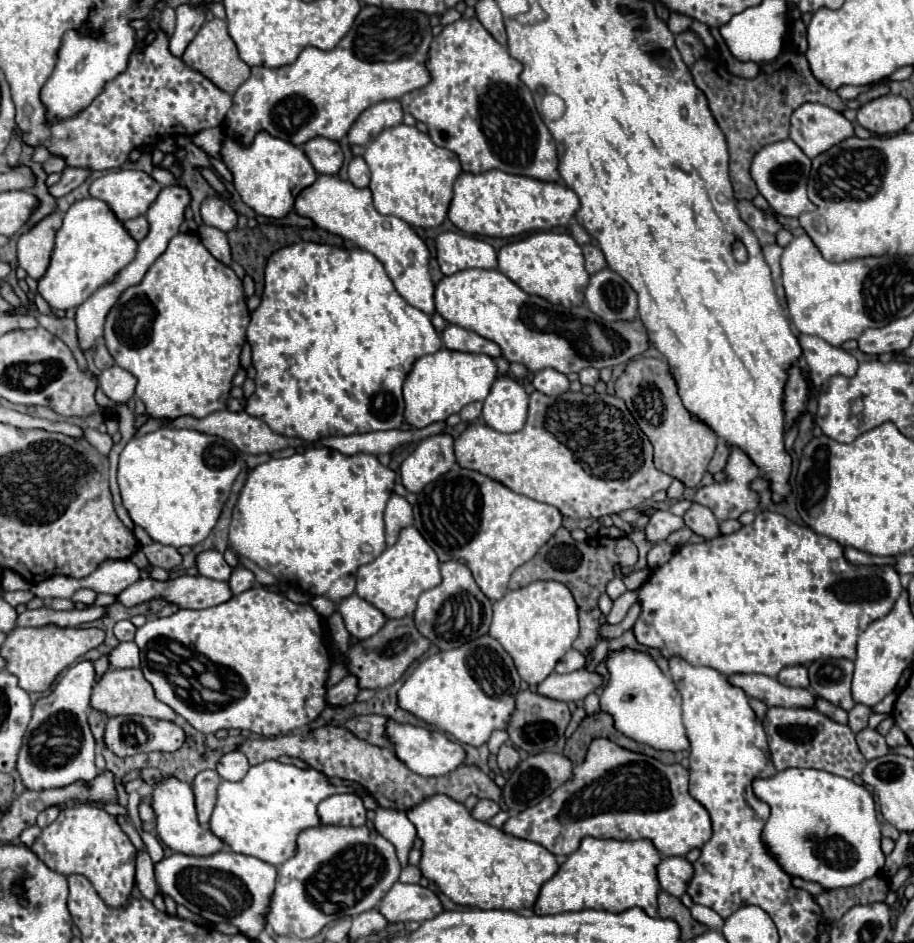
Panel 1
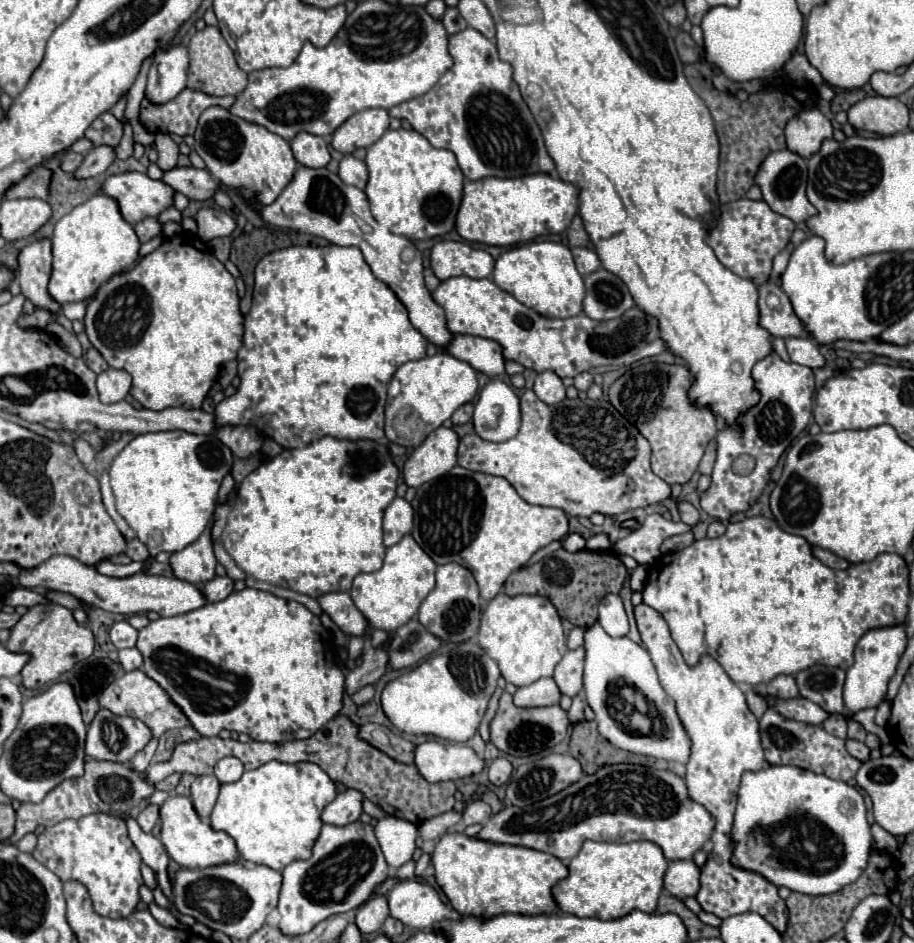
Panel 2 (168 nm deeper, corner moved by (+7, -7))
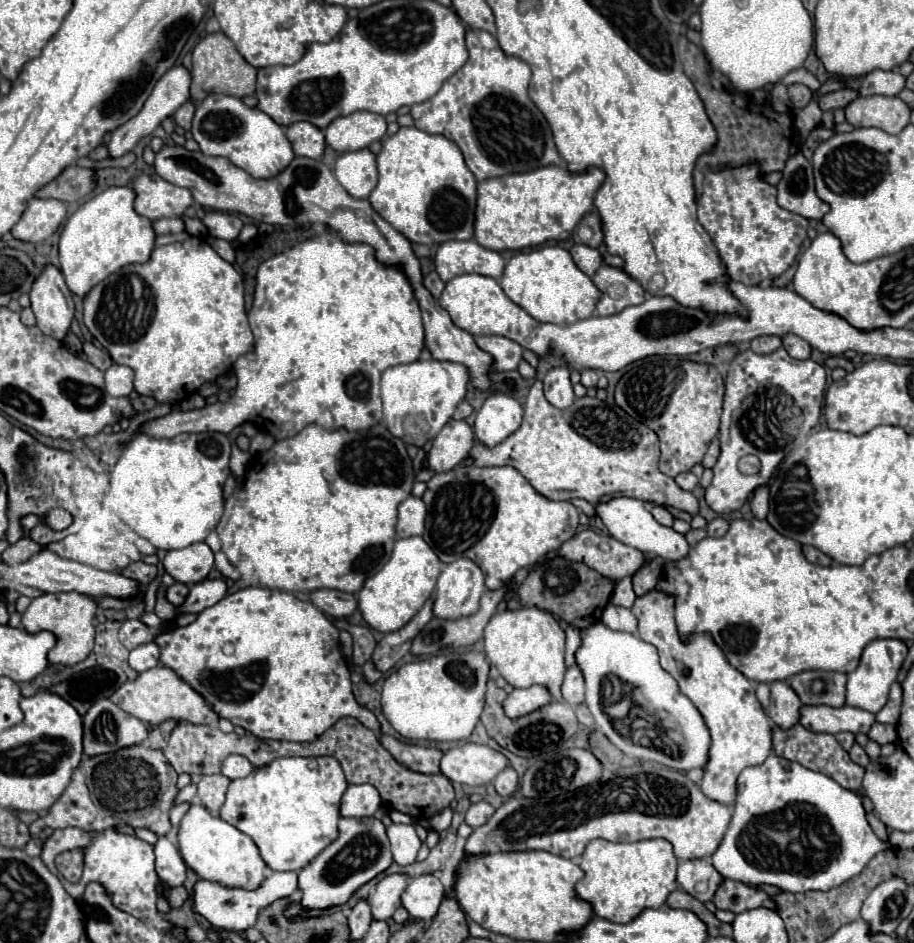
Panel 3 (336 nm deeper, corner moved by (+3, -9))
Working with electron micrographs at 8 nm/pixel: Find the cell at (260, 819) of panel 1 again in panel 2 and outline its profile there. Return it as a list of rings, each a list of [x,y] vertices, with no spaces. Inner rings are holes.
[[[271,760],[255,770],[245,772],[237,782],[221,784],[219,800],[211,814],[211,826],[215,830],[225,830],[235,840],[241,860],[249,860],[281,872],[287,864],[311,856],[311,848],[323,826],[321,812],[333,798],[335,798],[335,782],[327,776],[325,770],[321,770],[321,766],[313,762],[285,764],[279,760]]]

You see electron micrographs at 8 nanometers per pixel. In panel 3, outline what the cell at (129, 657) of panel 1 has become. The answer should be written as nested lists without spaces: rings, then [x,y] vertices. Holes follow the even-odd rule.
[[[155,642],[141,644],[129,654],[129,666],[137,672],[145,672],[149,668],[159,666],[159,648]]]

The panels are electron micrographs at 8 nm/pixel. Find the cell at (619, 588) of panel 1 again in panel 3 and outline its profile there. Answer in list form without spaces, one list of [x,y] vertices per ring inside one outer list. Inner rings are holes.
[[[607,604],[607,608],[603,610],[603,616],[601,616],[601,622],[611,630],[637,634],[637,618],[633,616],[631,610],[627,610],[623,606]]]

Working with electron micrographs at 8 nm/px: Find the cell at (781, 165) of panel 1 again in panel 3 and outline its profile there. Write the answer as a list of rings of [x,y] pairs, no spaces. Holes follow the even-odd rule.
[[[801,148],[789,156],[781,174],[783,176],[777,184],[777,204],[781,208],[807,220],[821,220],[829,212],[829,206],[823,204],[815,194],[813,168],[811,162],[803,156]]]

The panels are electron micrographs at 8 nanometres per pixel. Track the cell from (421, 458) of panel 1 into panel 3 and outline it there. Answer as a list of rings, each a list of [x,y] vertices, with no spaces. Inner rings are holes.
[[[449,420],[433,440],[427,454],[427,468],[433,472],[447,472],[459,466],[473,446],[473,430],[467,422]]]

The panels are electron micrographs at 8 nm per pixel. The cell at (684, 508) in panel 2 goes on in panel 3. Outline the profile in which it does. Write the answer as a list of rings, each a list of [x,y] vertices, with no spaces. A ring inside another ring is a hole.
[[[535,382],[525,398],[521,428],[493,448],[481,442],[473,444],[469,458],[479,468],[513,466],[549,500],[583,498],[589,504],[599,504],[627,496],[645,504],[673,506],[691,516],[699,512],[697,498],[659,472],[659,440],[653,430],[633,420],[619,406],[589,396],[577,398],[569,408],[559,410],[545,400],[541,382]]]

